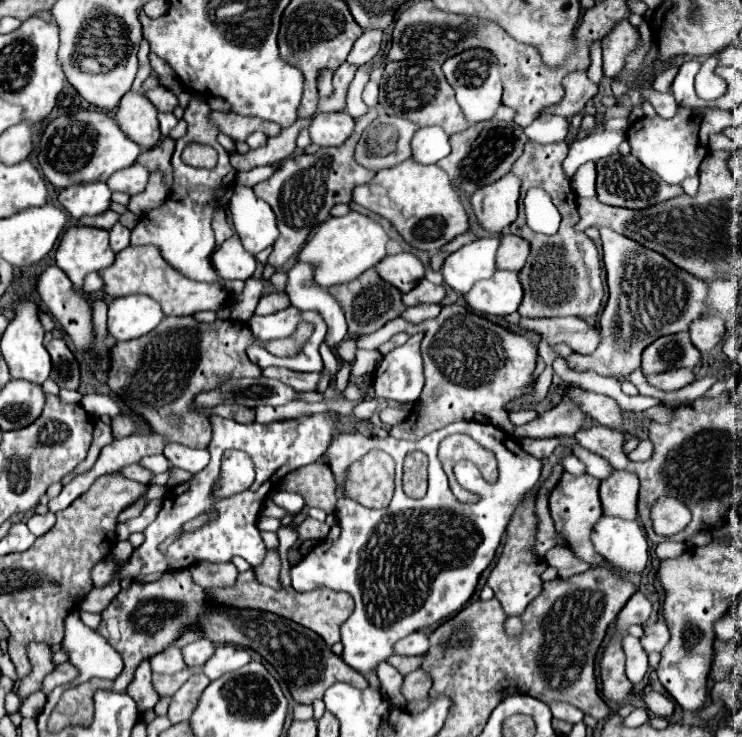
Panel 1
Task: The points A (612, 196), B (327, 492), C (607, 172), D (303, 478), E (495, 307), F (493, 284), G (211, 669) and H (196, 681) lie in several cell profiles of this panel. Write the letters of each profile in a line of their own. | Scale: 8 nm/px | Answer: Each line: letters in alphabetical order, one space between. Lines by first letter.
A C
B D
E F
G
H

